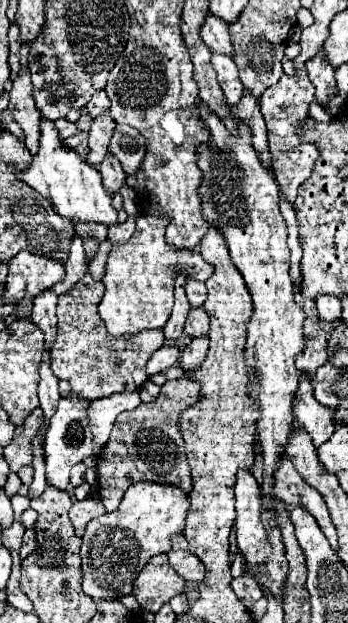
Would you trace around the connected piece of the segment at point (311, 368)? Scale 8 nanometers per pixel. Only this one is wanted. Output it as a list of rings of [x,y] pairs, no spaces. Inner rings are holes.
[[[301,293],[295,295],[295,301],[305,311],[305,323],[303,323],[305,347],[297,355],[295,365],[297,365],[299,371],[305,371],[313,379],[315,377],[315,369],[321,367],[327,361],[327,335],[325,335],[325,329],[321,327],[321,319],[317,315],[315,301],[303,297]]]

